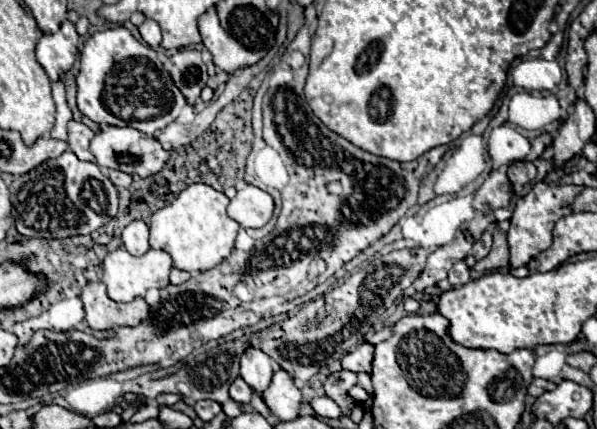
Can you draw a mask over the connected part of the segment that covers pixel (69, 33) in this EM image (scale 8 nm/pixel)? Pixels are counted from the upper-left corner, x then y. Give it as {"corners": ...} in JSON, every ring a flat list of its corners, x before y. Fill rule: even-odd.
{"corners":[[63,21,57,33,43,33,37,43,37,61,47,71,49,79,59,79,61,73,67,73,77,57,79,35,71,21]]}

